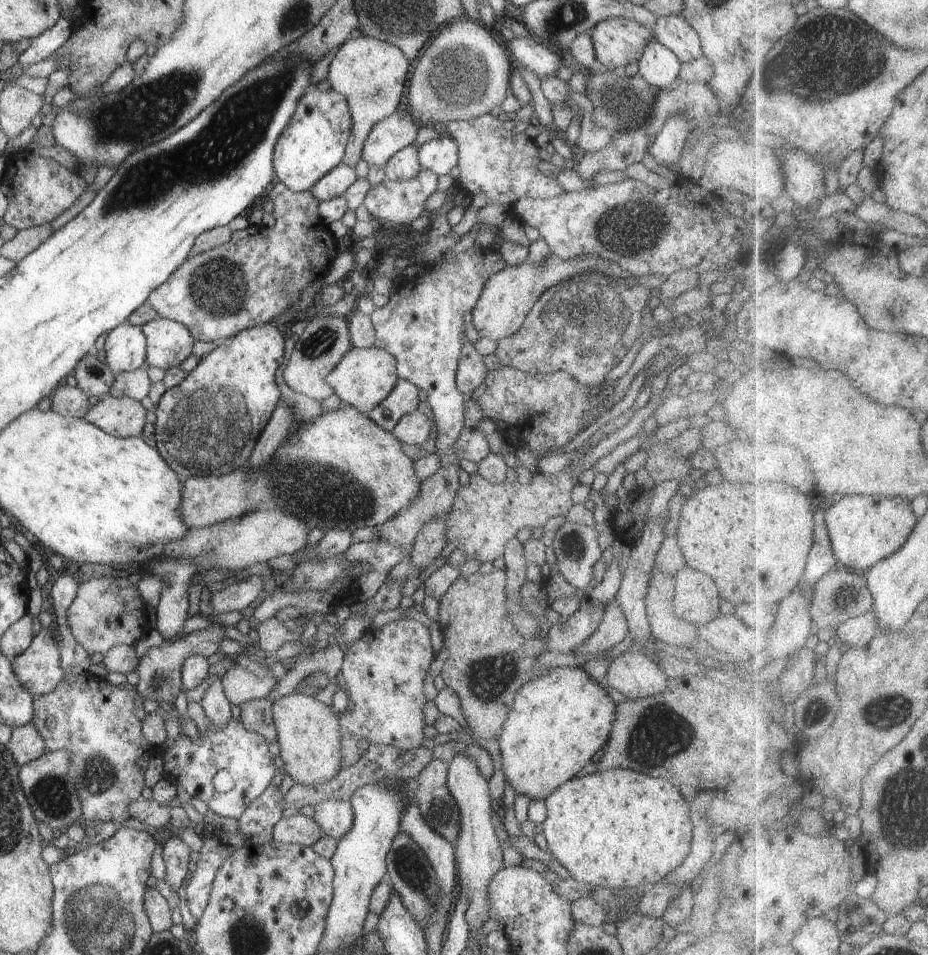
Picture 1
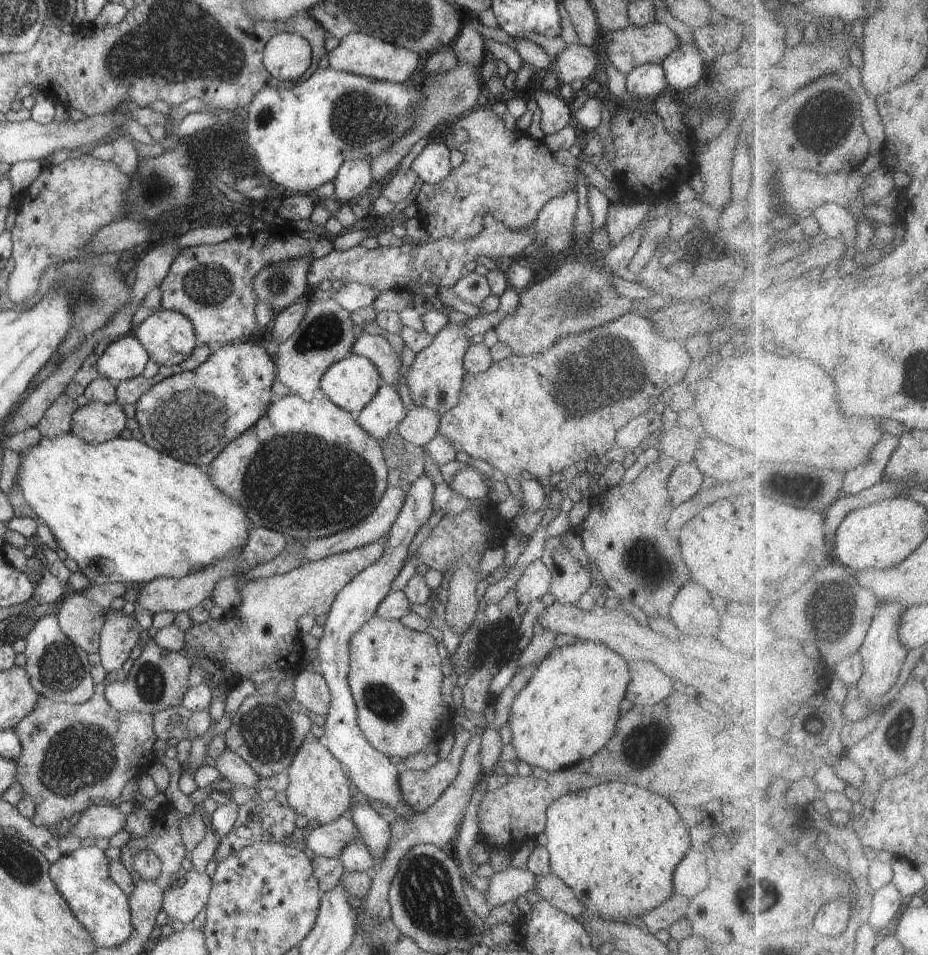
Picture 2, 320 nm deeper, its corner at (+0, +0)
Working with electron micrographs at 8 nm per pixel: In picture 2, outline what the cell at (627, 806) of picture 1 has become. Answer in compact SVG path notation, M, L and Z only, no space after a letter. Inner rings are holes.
M619 781L606 782L570 792L546 811L546 848L552 873L572 888L578 901L591 915L619 920L624 916L642 916L658 908L674 894L672 874L680 860L692 849L691 837L680 814L666 798L657 793Z

